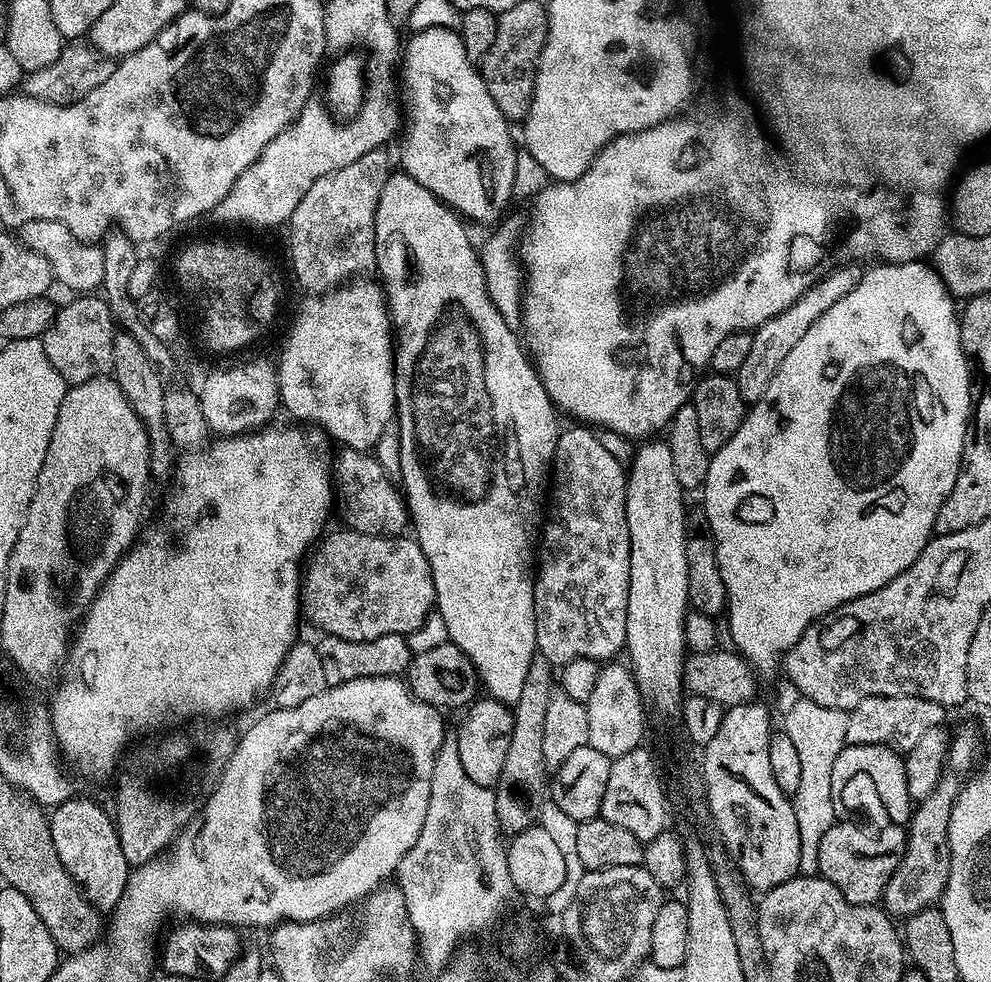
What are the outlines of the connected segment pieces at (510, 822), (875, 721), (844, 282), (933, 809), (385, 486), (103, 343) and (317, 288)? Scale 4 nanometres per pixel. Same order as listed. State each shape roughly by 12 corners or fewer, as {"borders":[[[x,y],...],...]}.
{"borders":[[[537,654],[514,706],[496,793],[508,838],[539,821],[554,665]],[[913,696],[866,698],[846,738],[906,754],[945,723],[944,705]],[[840,267],[751,333],[734,374],[745,405],[766,394],[802,334],[846,298],[861,269]],[[961,781],[915,805],[882,907],[933,907],[950,878],[948,819]],[[341,447],[334,492],[345,529],[398,536],[401,489],[375,455]],[[100,294],[61,307],[42,337],[69,384],[112,371],[118,331]],[[387,151],[314,182],[288,220],[305,293],[359,277],[376,251]]]}

